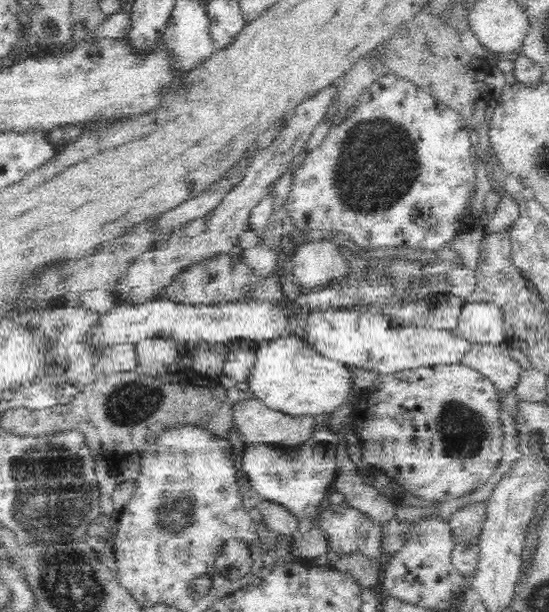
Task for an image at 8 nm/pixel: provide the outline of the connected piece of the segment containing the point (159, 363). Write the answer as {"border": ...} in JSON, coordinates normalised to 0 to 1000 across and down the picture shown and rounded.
{"border":[[[270,552],[246,564],[251,593],[251,606],[257,611],[290,613],[302,598],[321,595],[328,575],[324,562],[317,556],[295,552]]]}

